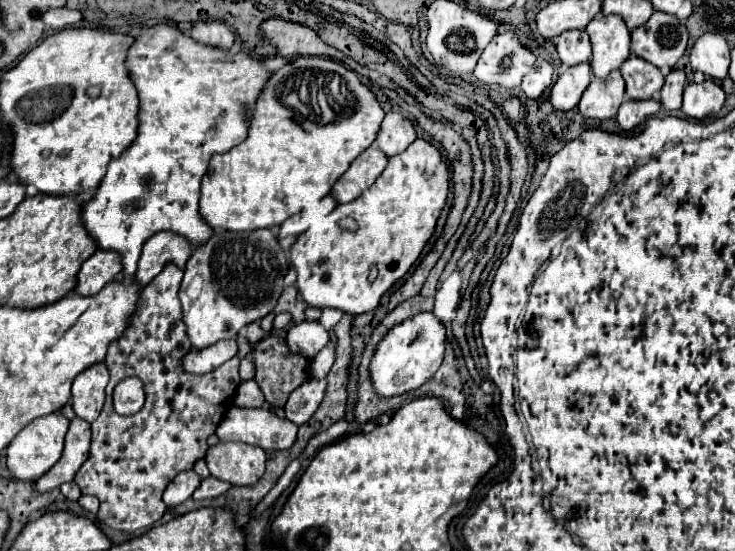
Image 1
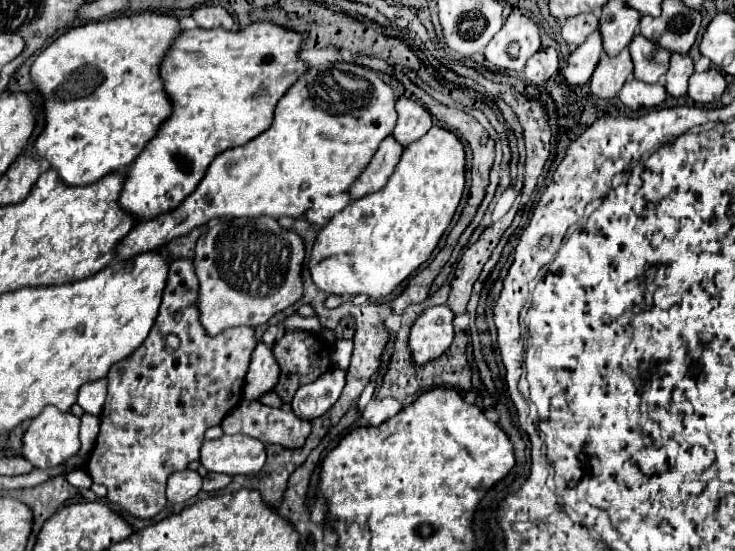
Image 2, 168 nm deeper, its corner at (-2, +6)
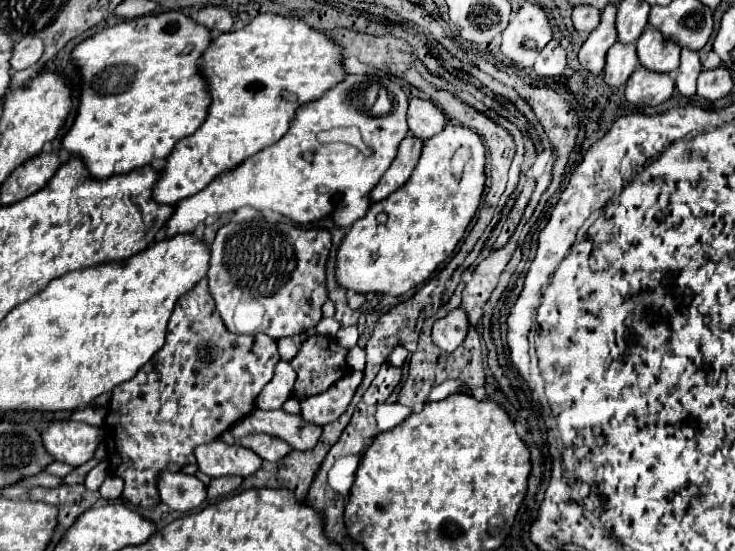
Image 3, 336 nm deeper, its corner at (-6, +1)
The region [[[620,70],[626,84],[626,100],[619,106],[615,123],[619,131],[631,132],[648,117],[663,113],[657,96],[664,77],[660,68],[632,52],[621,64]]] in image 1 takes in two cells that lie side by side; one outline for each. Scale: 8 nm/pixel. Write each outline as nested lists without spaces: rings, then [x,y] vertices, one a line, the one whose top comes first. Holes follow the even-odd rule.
[[[632,52],[624,64],[621,64],[620,70],[626,84],[626,98],[629,99],[649,100],[656,98],[664,84],[660,68]]]
[[[626,98],[619,106],[616,115],[616,124],[619,131],[631,132],[639,127],[648,117],[654,117],[663,113],[660,100],[634,100]]]

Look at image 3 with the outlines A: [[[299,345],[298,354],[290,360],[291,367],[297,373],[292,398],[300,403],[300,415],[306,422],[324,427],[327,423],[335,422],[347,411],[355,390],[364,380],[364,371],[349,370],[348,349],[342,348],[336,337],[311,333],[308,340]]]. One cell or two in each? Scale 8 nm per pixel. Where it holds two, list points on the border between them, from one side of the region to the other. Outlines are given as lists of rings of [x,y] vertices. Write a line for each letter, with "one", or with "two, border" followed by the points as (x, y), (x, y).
A: two, border (349, 370), (343, 377), (324, 391), (310, 395), (299, 402)

